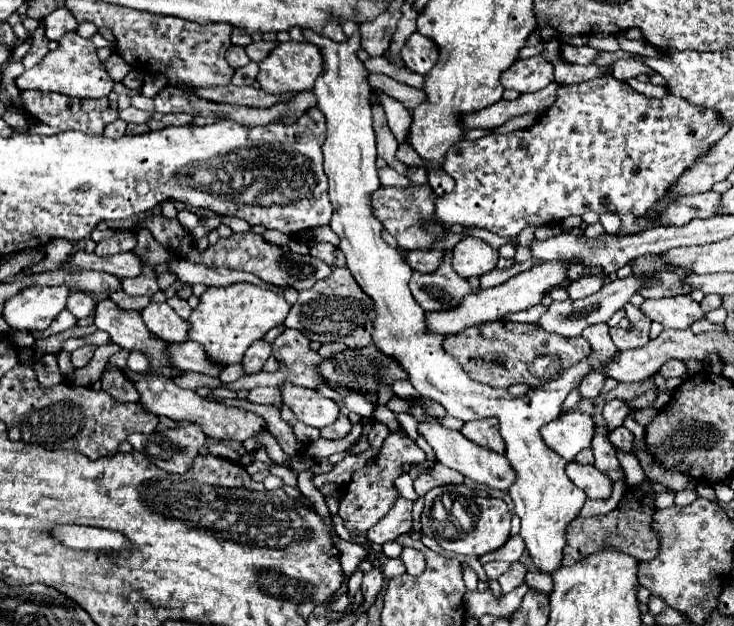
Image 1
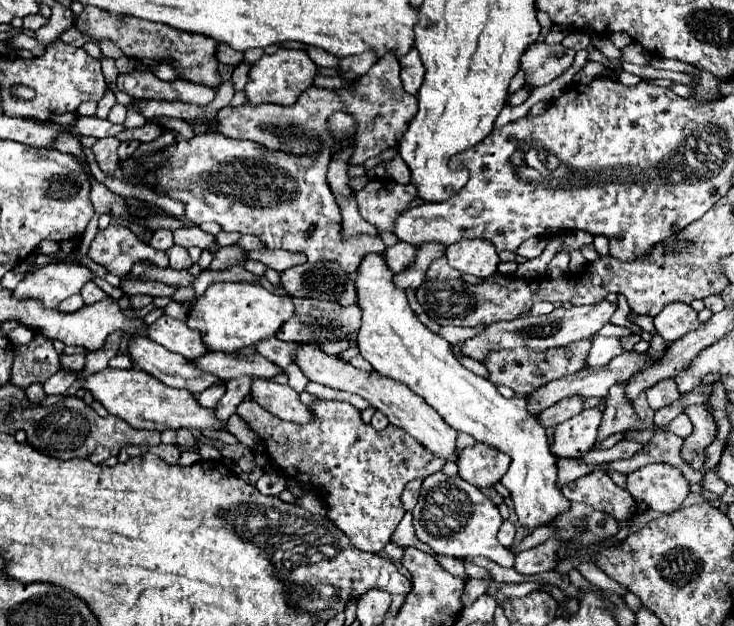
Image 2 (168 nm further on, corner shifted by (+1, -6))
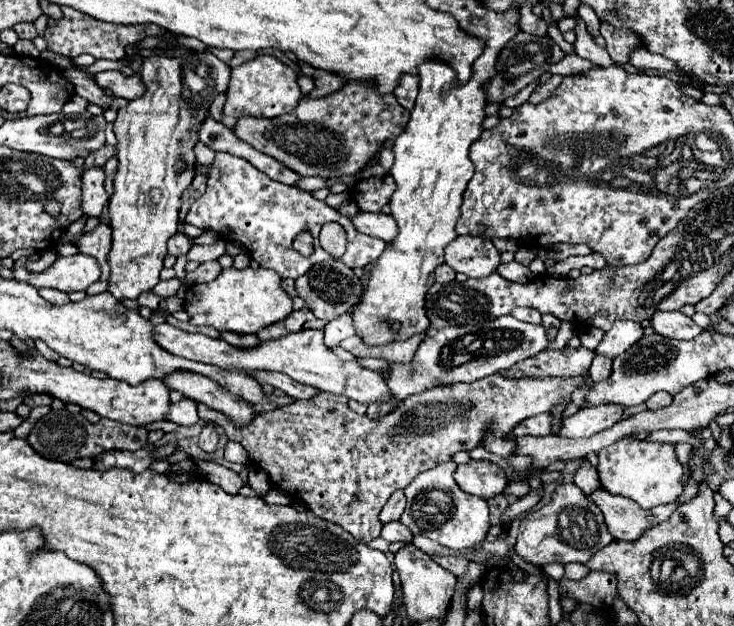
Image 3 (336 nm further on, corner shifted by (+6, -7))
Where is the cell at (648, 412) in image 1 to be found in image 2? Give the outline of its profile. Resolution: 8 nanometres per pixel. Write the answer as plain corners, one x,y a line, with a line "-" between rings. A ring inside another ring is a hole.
615,385
615,387
611,387
609,397
607,397
607,409
603,411
597,441
603,441
605,437
609,437
613,433
621,433
631,427
637,427
639,423
641,421
639,421
637,413
633,411
633,407
627,403
627,399
623,395
623,385

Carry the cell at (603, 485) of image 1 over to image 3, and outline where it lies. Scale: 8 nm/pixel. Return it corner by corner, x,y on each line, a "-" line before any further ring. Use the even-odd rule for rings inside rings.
690,460
688,461
688,469
690,472
688,483
684,487
684,491
679,497
678,502
664,504
664,506
658,506
658,508
652,508
652,510
638,508
638,504
634,504
634,500
626,500
624,496
614,496
614,494
606,492
604,488
596,490
596,492
594,492
594,494
590,494
588,498
590,498
590,500
594,500
594,502
596,502
596,506
602,510
604,520
606,520
606,524
608,524
608,530
610,530
610,534
612,534
614,538
624,540
624,542
634,542
634,540
638,540
638,538
640,538
646,530
650,530
652,526
656,526
656,524
660,524
660,522
668,520
668,516
670,516
670,514
672,514
678,506
691,500
697,494
698,485
692,478
693,466

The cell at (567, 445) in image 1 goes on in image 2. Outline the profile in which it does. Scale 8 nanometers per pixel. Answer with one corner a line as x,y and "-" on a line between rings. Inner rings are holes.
585,409
579,415
563,421
555,427
551,453
557,459
567,457
581,457
583,453
591,451
597,439
597,427
601,423
601,411

